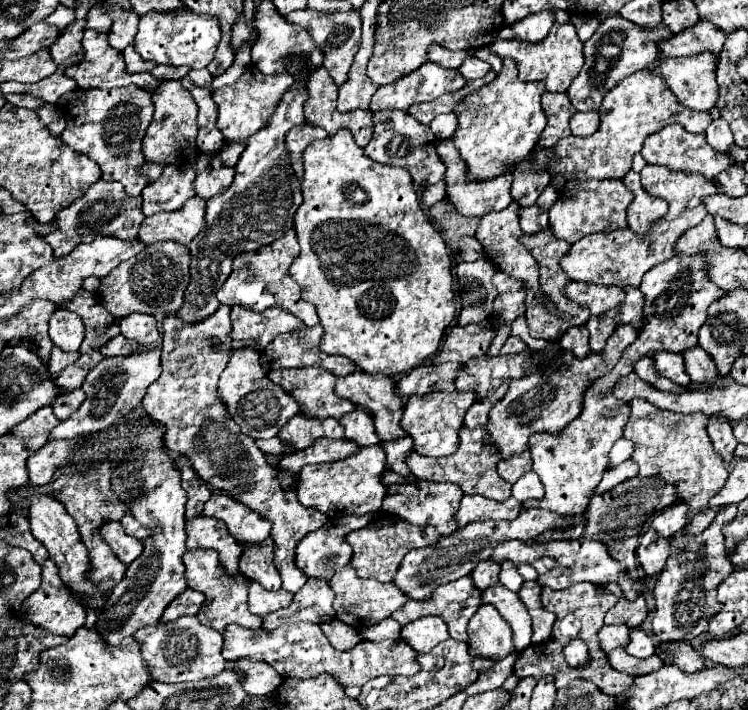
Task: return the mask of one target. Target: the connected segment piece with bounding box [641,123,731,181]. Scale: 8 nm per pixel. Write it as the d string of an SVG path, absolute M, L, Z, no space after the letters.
M667 125L663 127L661 131L653 133L651 137L647 137L645 145L643 145L643 151L641 151L643 159L649 163L649 165L665 165L673 171L689 171L689 173L701 173L705 175L707 179L713 181L715 175L719 175L725 167L729 167L729 157L727 155L721 155L719 151L715 151L705 135L695 135L695 133L689 133L683 129L683 125Z

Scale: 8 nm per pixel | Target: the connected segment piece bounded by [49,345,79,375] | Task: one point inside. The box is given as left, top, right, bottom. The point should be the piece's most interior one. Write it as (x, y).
(59, 359)

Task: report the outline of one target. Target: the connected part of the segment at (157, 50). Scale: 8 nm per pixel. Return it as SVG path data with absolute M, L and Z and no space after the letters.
M177 11L177 15L143 15L139 19L139 31L135 35L137 53L163 65L187 65L191 69L203 69L211 63L217 43L221 39L219 21L211 15L197 15L193 11Z

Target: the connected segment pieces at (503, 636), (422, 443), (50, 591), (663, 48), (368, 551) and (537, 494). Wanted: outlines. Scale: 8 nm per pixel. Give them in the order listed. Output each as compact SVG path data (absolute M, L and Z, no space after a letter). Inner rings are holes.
M481 605L471 617L467 627L467 645L469 655L491 661L501 661L517 651L511 625L489 605Z
M453 391L453 393L429 393L429 395L413 395L409 397L401 427L413 437L413 449L419 455L427 457L445 457L453 455L459 447L459 429L463 427L463 417L467 409L477 401L475 391Z
M47 559L43 563L43 583L41 587L29 595L29 599L25 599L23 607L21 607L21 617L33 625L39 625L39 627L45 627L49 631L53 631L55 635L65 635L65 637L73 637L75 631L79 627L83 627L85 623L85 617L87 617L87 611L85 607L71 595L71 591L63 585L61 577L59 577L59 571L57 571L57 565L53 563L53 559Z
M699 21L695 27L687 27L677 35L669 35L659 43L659 59L667 57L683 57L683 55L697 55L697 53L713 53L715 61L723 51L727 33L721 31L713 23Z
M383 513L379 515L373 523L369 523L363 529L353 531L347 541L353 547L353 557L351 557L351 565L355 567L359 577L365 579L377 579L377 581L393 581L393 575L399 569L401 559L411 551L411 549L419 549L419 547L429 547L433 543L437 543L441 535L437 535L437 531L433 531L433 527L413 527L411 523L405 523L403 519Z
M529 471L527 475L523 475L515 485L513 485L513 497L523 501L531 501L531 499L543 499L545 497L545 487L539 479L539 475L535 471Z

